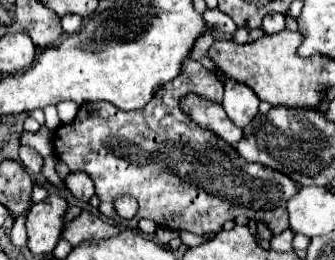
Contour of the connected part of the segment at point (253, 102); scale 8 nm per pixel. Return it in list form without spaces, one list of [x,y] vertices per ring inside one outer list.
[[[226,80],[224,82],[222,108],[226,110],[228,118],[238,128],[244,128],[254,120],[254,116],[258,114],[258,104],[260,104],[258,96],[246,84],[240,84],[236,80]]]

